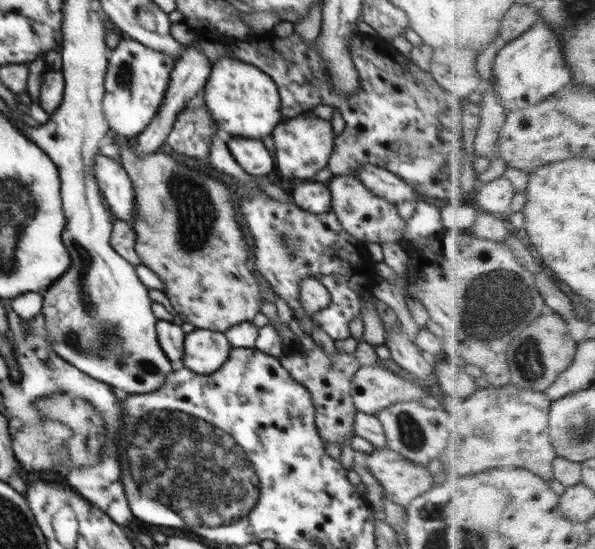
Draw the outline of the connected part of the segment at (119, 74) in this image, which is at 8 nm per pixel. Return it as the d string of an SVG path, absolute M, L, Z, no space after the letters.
M123 36L119 45L110 51L108 61L103 112L110 129L117 133L119 139L128 143L128 140L136 138L145 131L157 116L165 100L176 61L173 61L173 57L145 47L126 36Z

